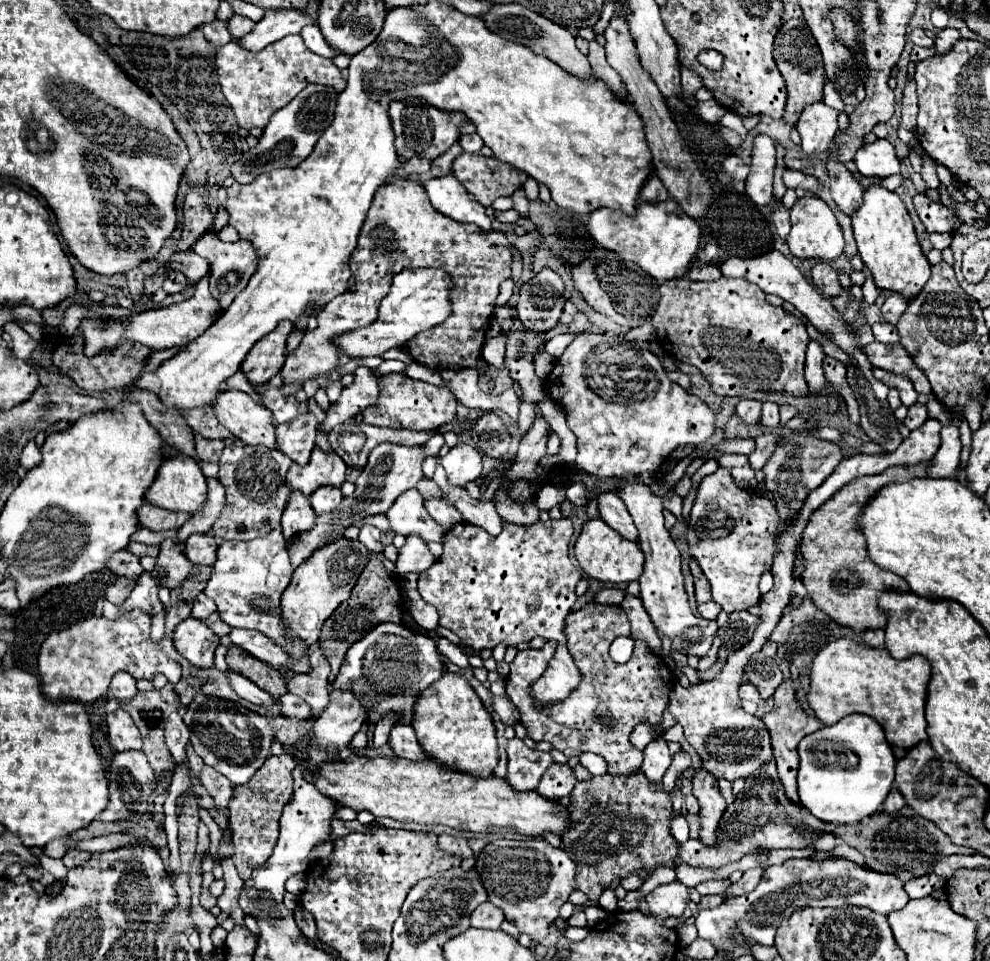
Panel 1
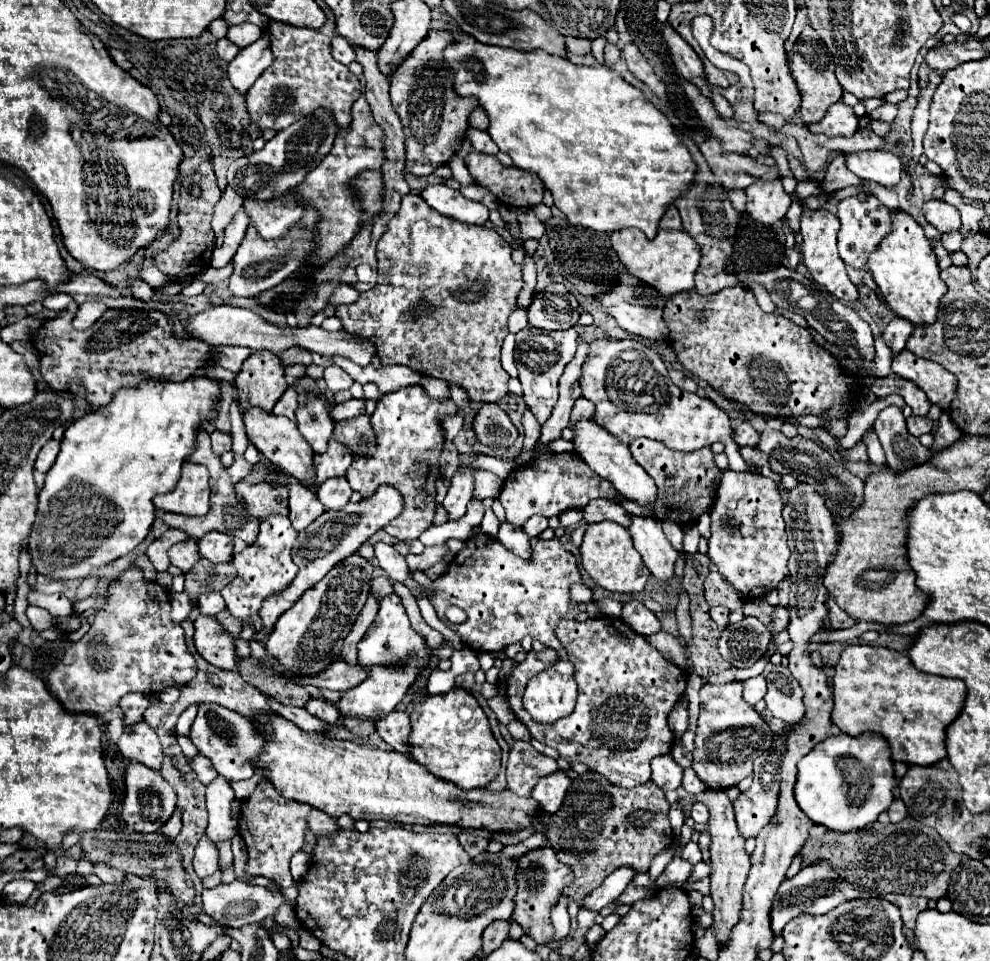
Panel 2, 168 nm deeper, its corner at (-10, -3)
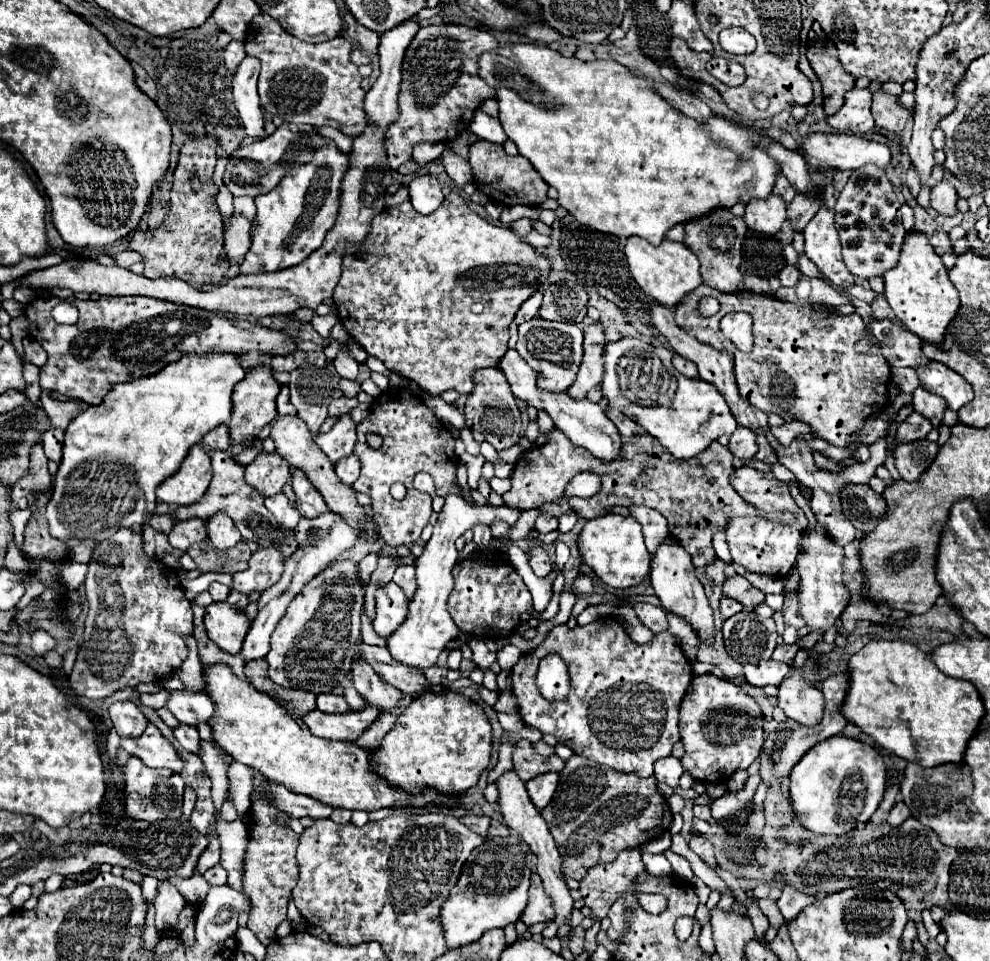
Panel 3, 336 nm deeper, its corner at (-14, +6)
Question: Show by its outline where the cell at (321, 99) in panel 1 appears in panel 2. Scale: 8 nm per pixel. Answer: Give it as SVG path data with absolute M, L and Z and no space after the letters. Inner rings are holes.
M318 108L316 112L294 122L292 126L280 130L272 140L266 142L262 150L234 160L228 168L228 184L242 198L270 200L282 196L288 188L296 186L300 180L304 180L304 176L312 168L320 164L320 160L330 152L334 138L336 138L336 120L332 112L328 112L326 108Z

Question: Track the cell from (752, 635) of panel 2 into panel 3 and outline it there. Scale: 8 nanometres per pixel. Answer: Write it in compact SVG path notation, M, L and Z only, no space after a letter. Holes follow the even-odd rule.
M748 611L726 619L722 633L728 655L742 665L770 659L778 645L774 619L762 619Z

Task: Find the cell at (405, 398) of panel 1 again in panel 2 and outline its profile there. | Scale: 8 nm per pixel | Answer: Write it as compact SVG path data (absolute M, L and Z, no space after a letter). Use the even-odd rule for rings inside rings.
M420 384L388 392L376 402L376 410L370 416L376 432L376 452L372 452L364 464L352 464L352 468L348 468L348 482L362 496L372 496L380 484L392 484L402 492L404 510L384 528L398 540L416 540L426 528L432 526L436 496L434 482L440 478L438 456L444 446L442 422L456 412L458 406L452 402L452 398L430 398Z

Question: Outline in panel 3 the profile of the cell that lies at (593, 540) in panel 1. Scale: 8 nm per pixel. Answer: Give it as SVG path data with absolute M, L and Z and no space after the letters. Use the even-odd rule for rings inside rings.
M606 513L602 517L586 521L576 539L578 551L592 573L610 587L634 587L644 581L650 571L650 555L644 545L642 527L634 517Z

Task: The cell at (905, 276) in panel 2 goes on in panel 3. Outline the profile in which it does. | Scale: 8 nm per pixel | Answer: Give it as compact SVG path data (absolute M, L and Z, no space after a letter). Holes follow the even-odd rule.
M908 233L904 241L904 251L900 253L900 261L896 269L888 271L884 275L884 297L890 303L896 319L918 335L920 339L928 343L942 343L946 327L954 319L958 307L960 307L960 297L956 287L952 287L952 281L948 279L948 271L942 263L942 259L934 253L934 247L928 243L926 235L922 233Z

